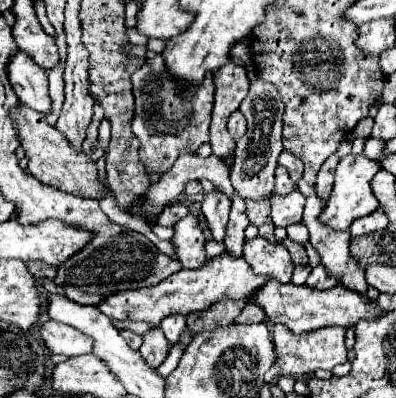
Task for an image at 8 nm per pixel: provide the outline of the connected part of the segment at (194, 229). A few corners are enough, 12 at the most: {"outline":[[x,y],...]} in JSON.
{"outline":[[194,214],[174,226],[180,264],[190,270],[208,262],[206,238]]}

